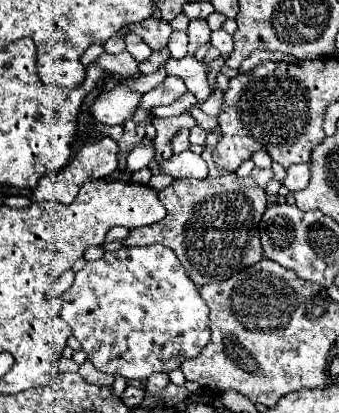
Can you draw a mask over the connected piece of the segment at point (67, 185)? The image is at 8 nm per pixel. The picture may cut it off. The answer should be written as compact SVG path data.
M90 136L90 138L84 138L86 142L82 144L82 148L74 154L74 158L60 170L60 172L52 172L48 178L42 178L38 188L32 192L32 202L42 202L42 200L52 200L52 202L60 202L60 204L70 204L74 202L78 190L82 184L90 182L90 180L98 180L98 178L106 178L110 176L116 168L118 168L118 162L116 162L116 152L118 152L118 144L104 136L104 138L96 138L96 136Z

